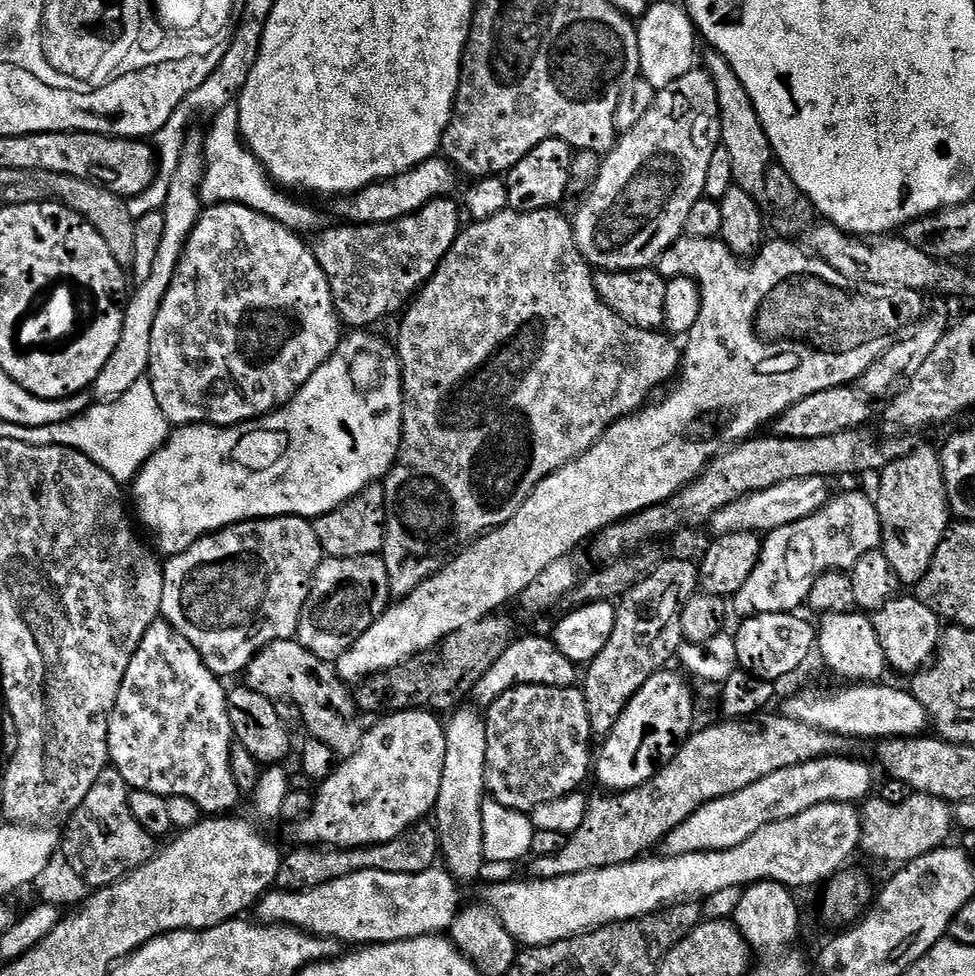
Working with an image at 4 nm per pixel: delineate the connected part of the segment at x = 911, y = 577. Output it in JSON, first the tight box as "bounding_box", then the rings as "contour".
{"bounding_box":[874,448,950,586],"contour":[[[915,448],[909,451],[907,456],[902,456],[898,460],[893,460],[890,464],[885,464],[880,476],[880,493],[875,493],[874,507],[876,515],[882,521],[883,527],[896,532],[896,536],[887,537],[883,545],[883,552],[888,557],[889,565],[897,581],[901,585],[909,584],[915,586],[930,570],[930,562],[938,550],[938,546],[944,537],[947,536],[950,527],[950,489],[942,485],[940,481],[941,465],[936,459],[940,457],[939,451],[932,448]]]}

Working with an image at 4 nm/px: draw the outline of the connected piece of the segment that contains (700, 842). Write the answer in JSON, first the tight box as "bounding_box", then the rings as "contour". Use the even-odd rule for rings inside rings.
{"bounding_box":[660,755,872,856],"contour":[[[825,755],[808,763],[788,767],[776,771],[768,776],[751,783],[750,786],[736,791],[734,794],[724,795],[720,799],[712,799],[704,803],[686,821],[680,823],[674,831],[660,842],[661,853],[667,856],[686,855],[700,852],[722,852],[741,845],[742,842],[756,834],[763,826],[770,822],[782,821],[784,818],[796,817],[812,806],[828,803],[857,803],[871,795],[872,772],[869,766],[847,756]]]}

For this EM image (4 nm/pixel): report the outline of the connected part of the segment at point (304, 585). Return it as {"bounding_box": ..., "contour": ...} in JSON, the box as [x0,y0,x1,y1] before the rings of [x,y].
{"bounding_box":[160,516,325,678],"contour":[[[271,516],[269,520],[244,520],[240,524],[231,524],[232,532],[211,532],[209,536],[203,536],[195,540],[184,552],[176,556],[168,556],[164,564],[164,585],[162,586],[162,606],[160,611],[163,619],[172,625],[178,634],[182,634],[198,650],[198,654],[206,662],[210,671],[221,678],[232,676],[235,672],[243,673],[248,667],[250,654],[255,654],[268,643],[277,639],[278,634],[288,624],[288,632],[295,634],[300,625],[302,606],[306,606],[308,586],[311,584],[314,574],[318,570],[320,561],[325,559],[324,551],[320,548],[318,534],[311,519],[302,516]]]}

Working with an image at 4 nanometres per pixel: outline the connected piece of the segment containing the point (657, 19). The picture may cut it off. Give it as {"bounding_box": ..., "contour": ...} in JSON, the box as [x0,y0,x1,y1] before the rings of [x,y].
{"bounding_box":[638,3,697,90],"contour":[[[653,3],[638,20],[640,76],[648,79],[656,90],[670,86],[670,82],[682,78],[682,74],[692,72],[692,63],[696,60],[697,25],[687,11],[676,4]]]}

